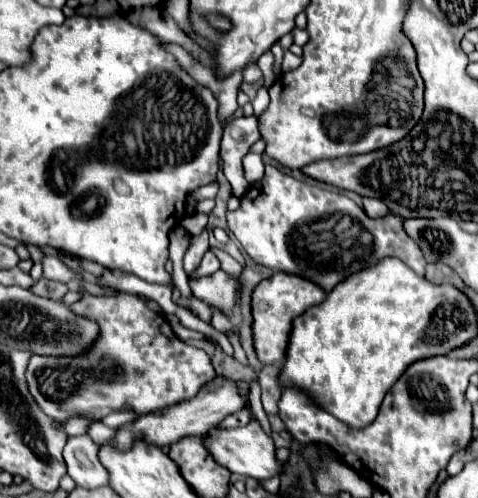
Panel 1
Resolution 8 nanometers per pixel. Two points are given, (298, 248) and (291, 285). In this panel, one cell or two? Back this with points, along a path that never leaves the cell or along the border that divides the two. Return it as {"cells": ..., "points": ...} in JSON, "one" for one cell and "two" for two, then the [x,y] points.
{"cells":"two","points":[[272,273],[285,272],[285,274],[293,274],[293,276],[298,276],[304,278],[305,280],[310,280],[311,282],[318,284],[326,293]]}

